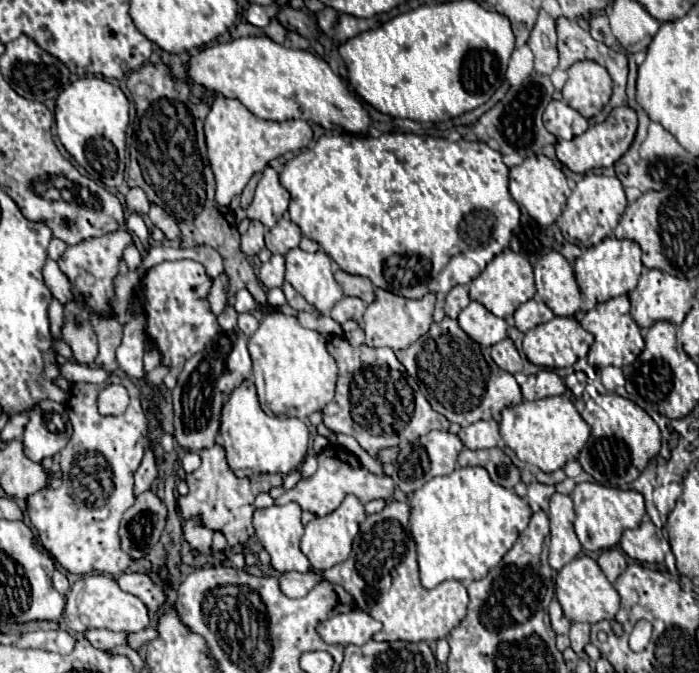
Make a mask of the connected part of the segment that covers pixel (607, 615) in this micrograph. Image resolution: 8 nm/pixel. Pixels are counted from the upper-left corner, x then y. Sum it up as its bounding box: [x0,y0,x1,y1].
[555,556,619,624]

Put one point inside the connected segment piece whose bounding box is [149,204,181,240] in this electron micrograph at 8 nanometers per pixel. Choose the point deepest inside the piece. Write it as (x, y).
(161, 219)

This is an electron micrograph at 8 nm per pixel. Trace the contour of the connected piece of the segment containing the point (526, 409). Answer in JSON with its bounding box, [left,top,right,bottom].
[499,396,589,472]

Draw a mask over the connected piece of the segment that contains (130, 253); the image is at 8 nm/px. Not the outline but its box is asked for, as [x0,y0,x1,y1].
[123,245,142,270]

